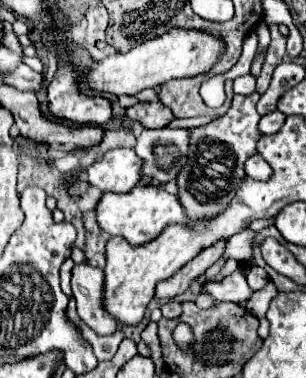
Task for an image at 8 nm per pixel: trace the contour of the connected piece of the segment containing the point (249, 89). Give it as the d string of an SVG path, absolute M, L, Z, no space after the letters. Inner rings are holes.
M244 75L234 79L234 93L238 95L252 95L256 91L256 81L252 75Z

